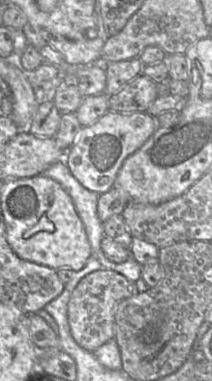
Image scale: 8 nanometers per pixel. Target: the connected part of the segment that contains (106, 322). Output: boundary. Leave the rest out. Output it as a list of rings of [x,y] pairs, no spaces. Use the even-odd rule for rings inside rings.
[[[113,270],[94,271],[80,280],[68,303],[68,323],[75,342],[83,349],[94,352],[115,339],[114,315],[117,304],[139,293],[135,282]]]

